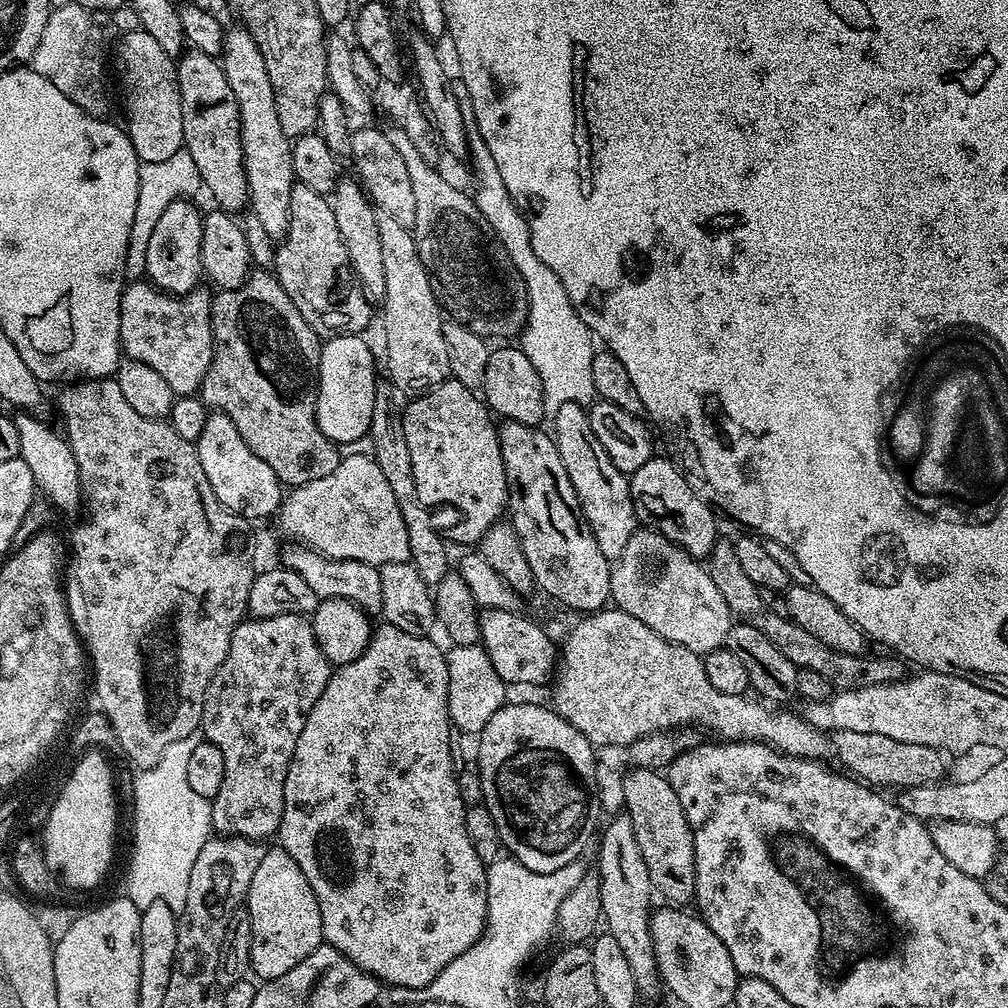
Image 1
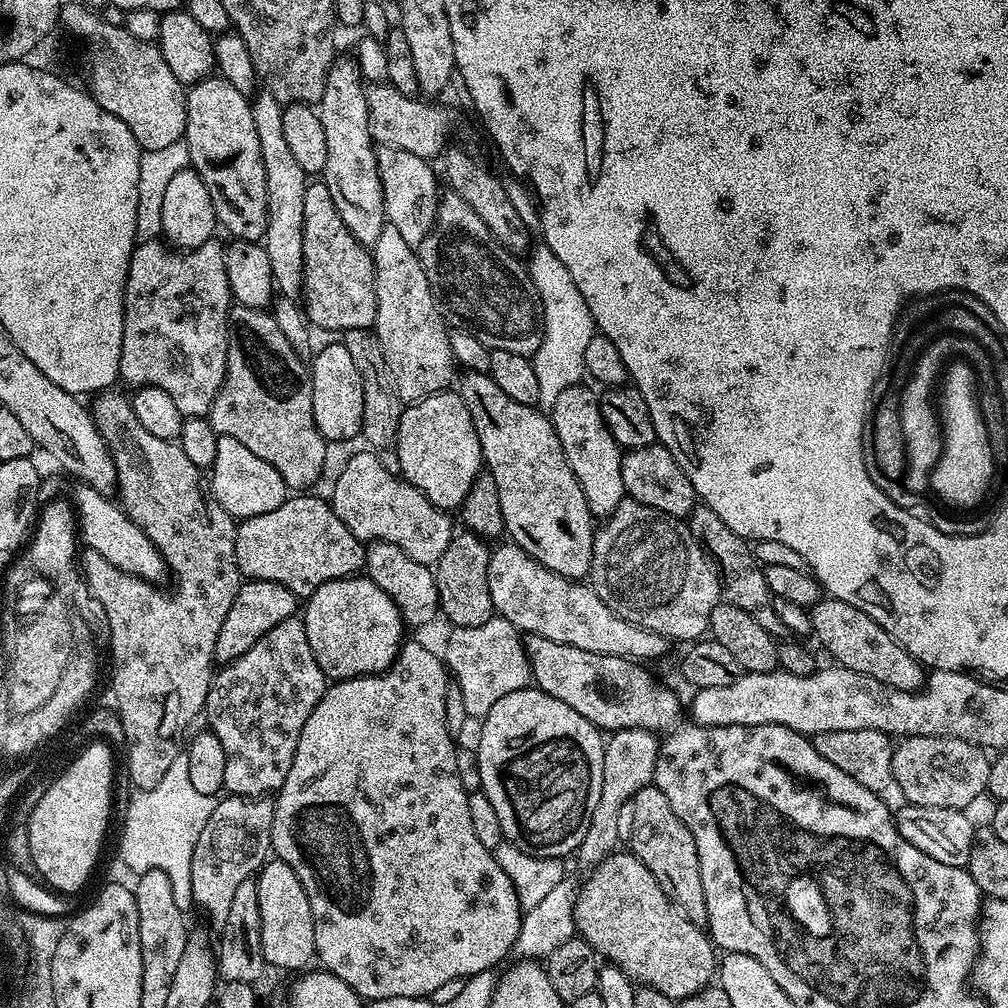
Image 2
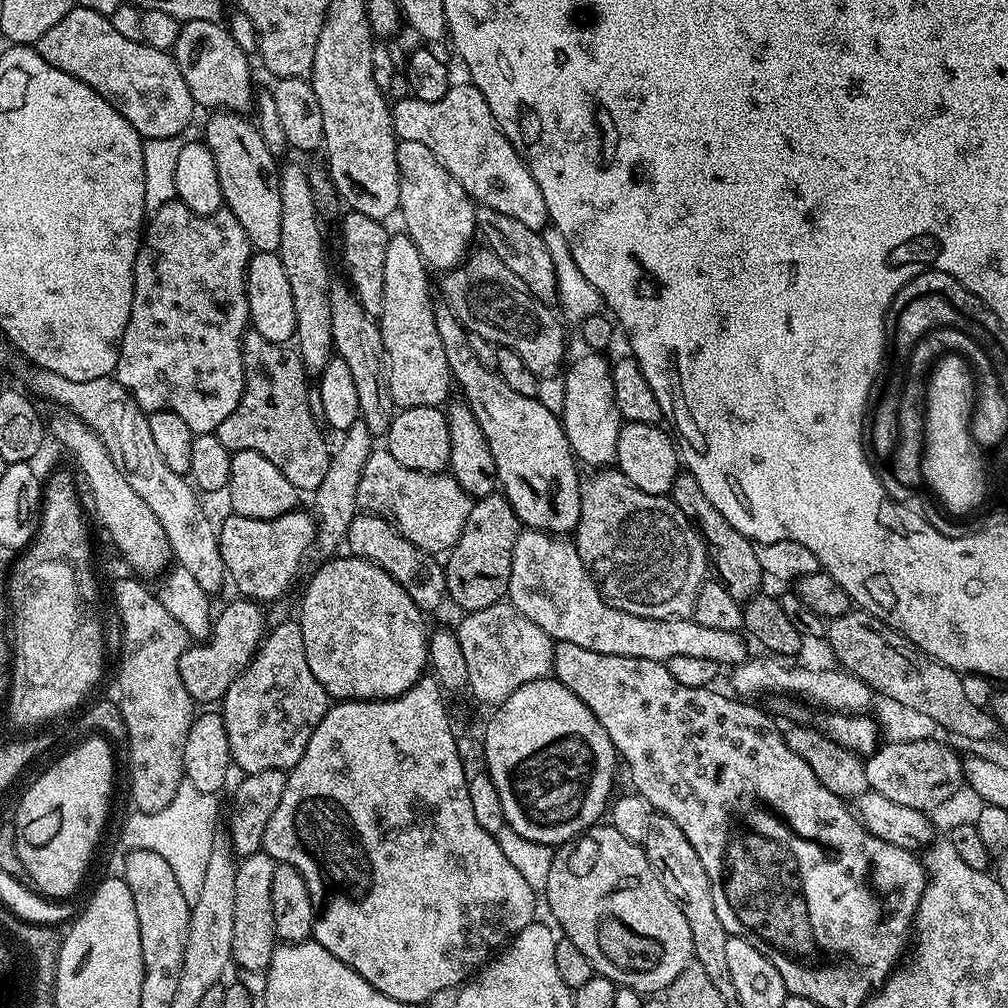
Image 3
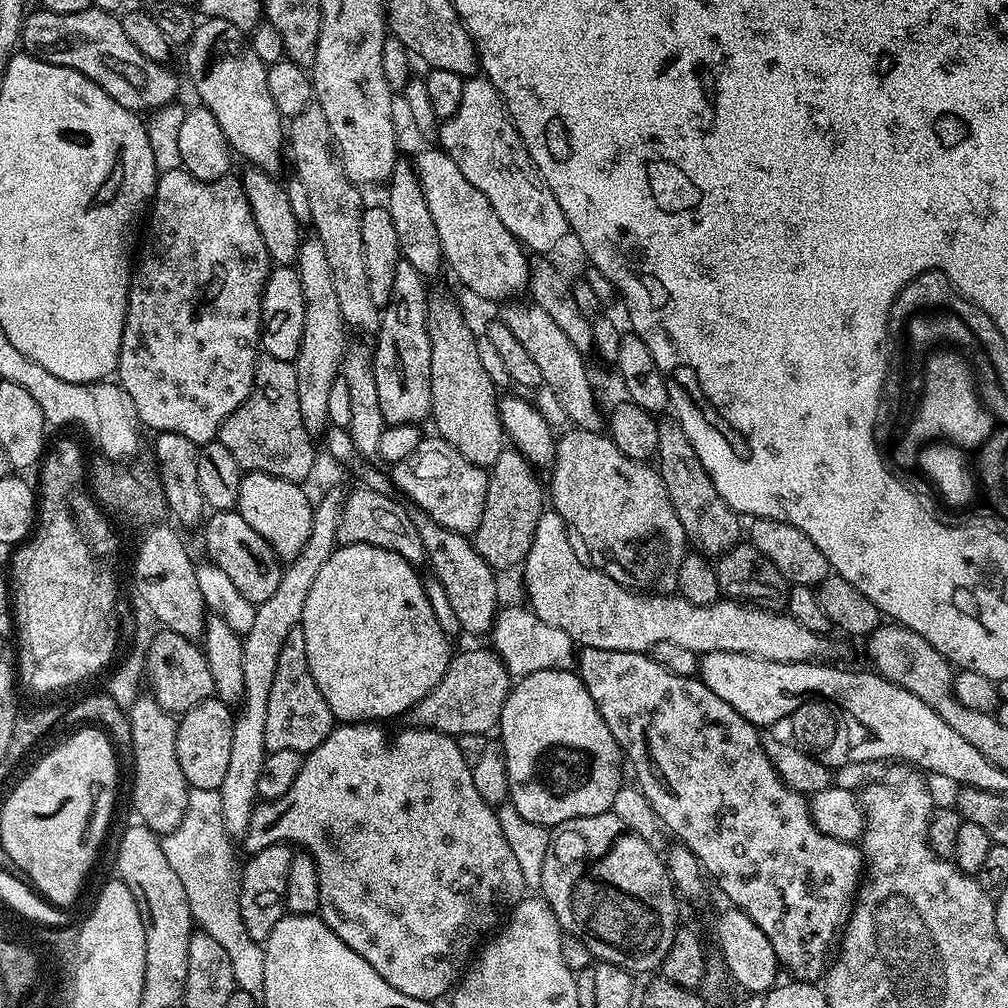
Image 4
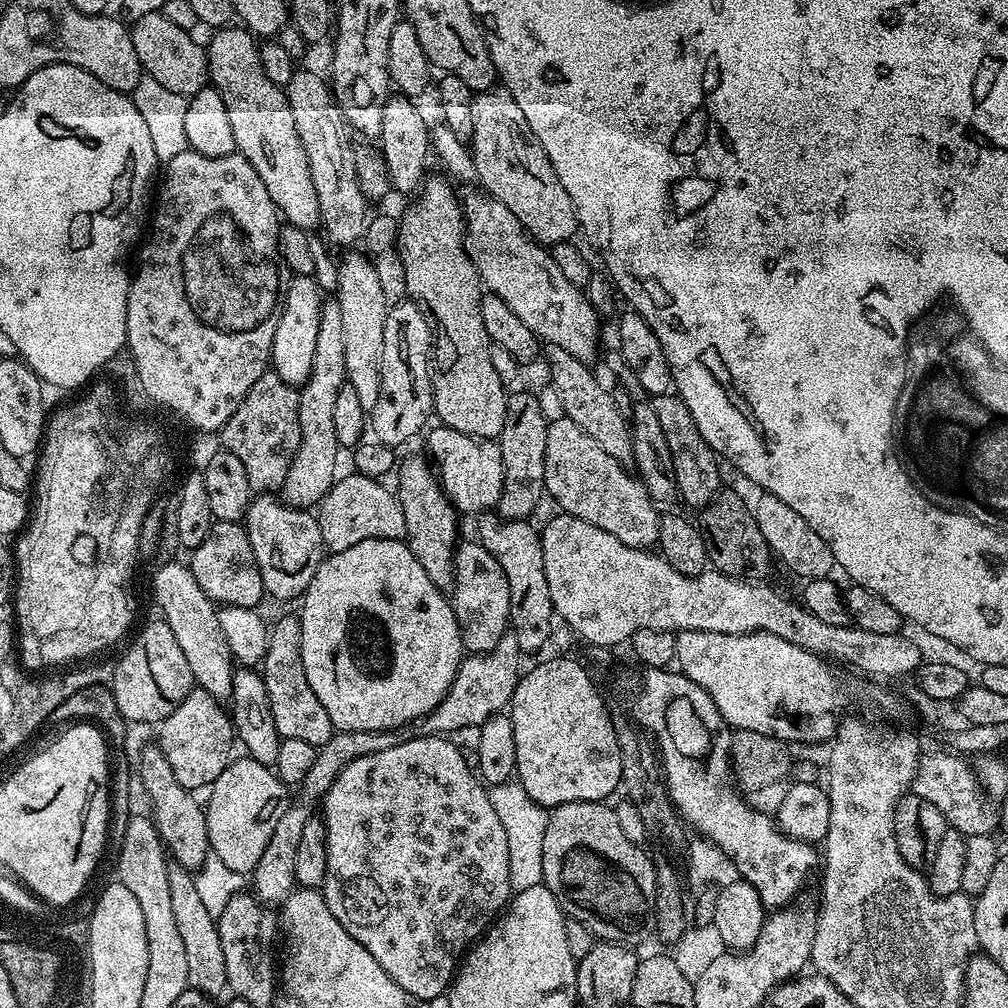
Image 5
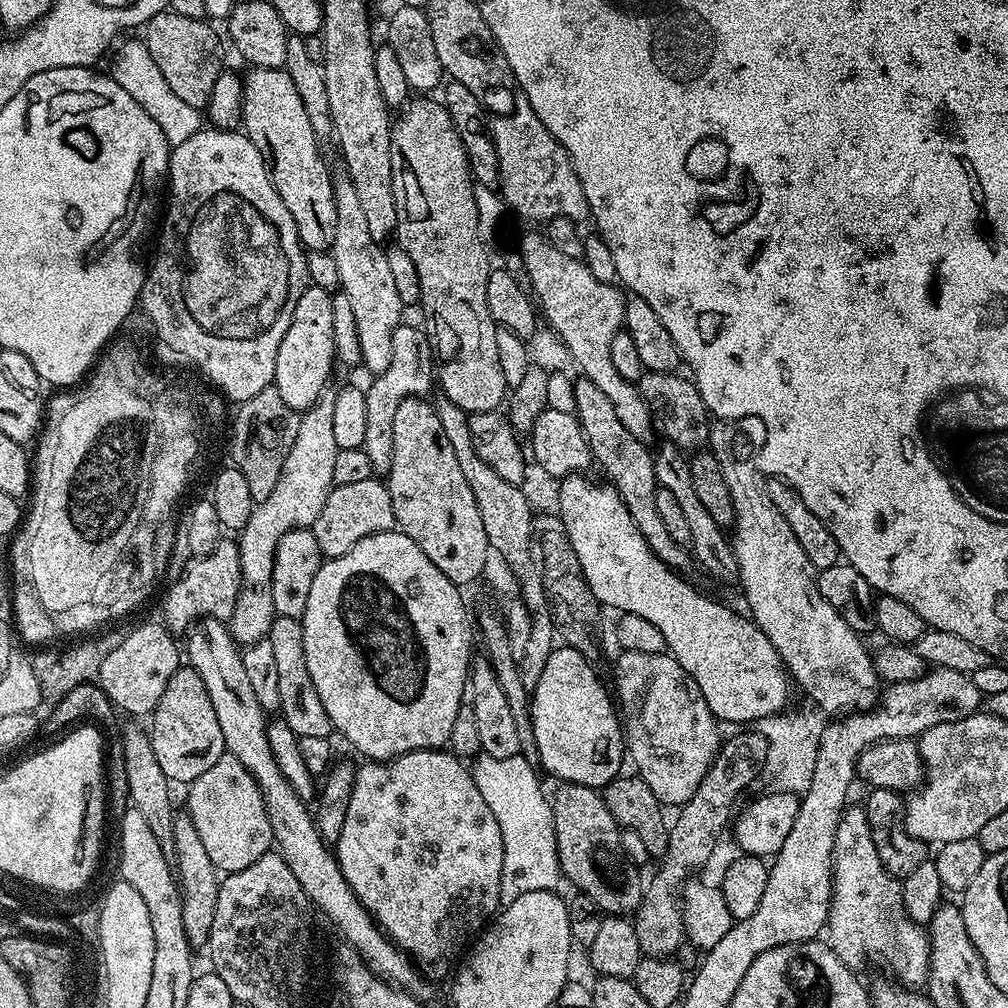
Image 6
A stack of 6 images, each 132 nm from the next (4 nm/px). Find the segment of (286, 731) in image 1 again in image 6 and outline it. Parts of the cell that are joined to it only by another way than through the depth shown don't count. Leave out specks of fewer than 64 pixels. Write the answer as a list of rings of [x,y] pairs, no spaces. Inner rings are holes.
[[[275,615],[272,617],[272,625],[266,638],[274,650],[278,669],[278,712],[286,726],[290,726],[290,730],[298,738],[331,737],[334,729],[330,722],[330,714],[326,714],[326,706],[322,706],[322,698],[318,698],[318,690],[310,678],[310,669],[306,667],[303,623],[294,618]]]

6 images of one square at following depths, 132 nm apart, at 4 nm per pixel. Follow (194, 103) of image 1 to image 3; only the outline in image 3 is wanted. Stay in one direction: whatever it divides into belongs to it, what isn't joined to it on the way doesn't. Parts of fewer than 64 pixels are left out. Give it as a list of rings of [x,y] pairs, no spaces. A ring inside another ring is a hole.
[[[216,110],[204,124],[203,143],[208,145],[218,166],[224,208],[238,218],[246,238],[257,252],[279,252],[282,242],[282,194],[277,157],[266,150],[262,134],[247,115]]]

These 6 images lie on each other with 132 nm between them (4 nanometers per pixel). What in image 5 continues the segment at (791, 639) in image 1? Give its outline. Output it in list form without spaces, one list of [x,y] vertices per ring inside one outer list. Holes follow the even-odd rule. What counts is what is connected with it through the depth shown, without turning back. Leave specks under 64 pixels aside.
[[[666,391],[660,396],[652,397],[654,414],[658,414],[658,422],[666,433],[666,442],[670,446],[670,458],[674,462],[674,478],[676,492],[693,510],[705,508],[721,491],[720,464],[716,451],[702,438],[698,426],[694,426],[694,418],[690,410],[686,410],[686,402],[682,398]]]

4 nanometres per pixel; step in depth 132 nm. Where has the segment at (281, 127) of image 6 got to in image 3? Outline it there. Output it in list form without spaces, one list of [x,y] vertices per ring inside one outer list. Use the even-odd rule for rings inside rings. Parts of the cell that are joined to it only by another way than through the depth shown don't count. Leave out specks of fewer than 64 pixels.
[[[223,23],[181,24],[174,55],[178,70],[182,70],[182,78],[186,78],[186,86],[190,86],[192,99],[201,109],[244,114],[253,107],[254,83],[252,68],[248,65],[249,53],[238,46]]]

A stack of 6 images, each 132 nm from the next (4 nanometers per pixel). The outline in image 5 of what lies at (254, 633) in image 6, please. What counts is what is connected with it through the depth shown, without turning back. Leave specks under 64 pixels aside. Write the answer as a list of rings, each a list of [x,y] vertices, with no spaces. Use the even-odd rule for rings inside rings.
[[[328,298],[320,305],[318,338],[314,345],[314,366],[310,378],[299,389],[298,422],[300,423],[300,445],[294,462],[290,462],[290,474],[279,488],[279,495],[285,504],[311,509],[319,505],[324,495],[332,489],[338,479],[336,455],[342,452],[338,434],[334,434],[334,405],[338,399],[338,390],[346,383],[346,349],[342,310],[335,298]]]

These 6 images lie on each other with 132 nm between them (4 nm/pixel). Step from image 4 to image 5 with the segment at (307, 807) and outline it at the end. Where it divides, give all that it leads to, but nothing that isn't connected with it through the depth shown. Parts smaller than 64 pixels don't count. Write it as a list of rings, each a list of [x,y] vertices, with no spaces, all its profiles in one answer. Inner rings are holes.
[[[417,736],[402,742],[398,746],[390,746],[390,750],[382,750],[382,754],[366,754],[362,758],[352,760],[338,774],[334,786],[322,798],[324,813],[322,819],[324,829],[328,831],[326,846],[326,878],[323,894],[326,906],[330,906],[330,914],[357,942],[362,942],[374,962],[406,990],[414,998],[430,1002],[434,998],[447,993],[461,963],[462,957],[472,945],[485,935],[486,929],[503,913],[510,897],[513,895],[510,882],[510,850],[506,846],[506,830],[502,830],[502,822],[498,822],[498,814],[494,814],[494,806],[490,806],[488,788],[482,783],[473,765],[462,758],[462,754],[452,745],[451,739],[444,736]],[[247,754],[241,757],[241,760],[229,760],[226,770],[222,770],[222,774],[218,774],[216,781],[207,789],[208,804],[206,800],[203,810],[206,814],[211,855],[221,860],[224,865],[230,866],[230,870],[250,874],[258,866],[258,858],[262,858],[262,850],[266,850],[266,842],[270,842],[270,834],[274,834],[274,826],[278,826],[278,818],[282,818],[288,808],[290,797],[284,781],[269,765],[258,762]]]

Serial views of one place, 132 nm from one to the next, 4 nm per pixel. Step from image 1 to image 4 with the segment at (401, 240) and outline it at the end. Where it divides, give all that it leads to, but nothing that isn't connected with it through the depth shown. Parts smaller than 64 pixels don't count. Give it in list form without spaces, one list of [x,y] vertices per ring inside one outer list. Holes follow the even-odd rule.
[[[403,258],[398,262],[394,274],[394,290],[392,300],[382,310],[380,330],[376,344],[376,352],[371,353],[372,373],[374,382],[378,386],[378,407],[382,409],[382,418],[385,425],[414,424],[419,425],[420,420],[427,421],[432,411],[430,398],[430,334],[428,333],[428,306],[424,296],[425,277],[410,266]]]

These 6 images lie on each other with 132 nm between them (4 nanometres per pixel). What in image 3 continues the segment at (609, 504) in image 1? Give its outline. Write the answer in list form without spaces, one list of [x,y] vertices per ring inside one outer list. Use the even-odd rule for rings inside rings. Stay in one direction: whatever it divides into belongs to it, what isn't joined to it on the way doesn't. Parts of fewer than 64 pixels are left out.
[[[591,350],[583,354],[567,365],[568,373],[567,368],[563,373],[566,402],[558,415],[577,461],[581,465],[589,464],[589,469],[599,470],[615,465],[622,417],[614,398],[612,364],[607,355]]]

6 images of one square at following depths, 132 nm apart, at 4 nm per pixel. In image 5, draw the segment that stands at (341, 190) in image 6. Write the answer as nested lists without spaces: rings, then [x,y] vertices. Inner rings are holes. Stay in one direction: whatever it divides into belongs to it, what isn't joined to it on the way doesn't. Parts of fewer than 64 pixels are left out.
[[[352,250],[343,261],[339,261],[337,288],[334,298],[342,310],[342,327],[344,328],[346,349],[346,382],[354,386],[358,399],[366,410],[371,410],[378,402],[378,390],[382,390],[382,334],[386,330],[386,314],[390,307],[386,294],[374,274],[374,266],[363,251]]]

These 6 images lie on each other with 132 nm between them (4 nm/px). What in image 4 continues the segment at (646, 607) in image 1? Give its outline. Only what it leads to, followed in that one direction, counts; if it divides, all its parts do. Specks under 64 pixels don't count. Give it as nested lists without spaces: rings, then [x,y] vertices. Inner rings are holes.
[[[572,426],[569,427],[563,435],[564,434],[564,437],[561,435],[559,439],[557,439],[556,456],[550,465],[550,473],[552,472],[550,504],[554,511],[564,519],[564,523],[567,524],[569,529],[574,533],[575,539],[579,541],[579,543],[580,540],[584,543],[584,548],[588,551],[589,557],[587,556],[587,559],[590,561],[591,567],[599,568],[600,571],[604,572],[614,582],[618,582],[623,588],[647,590],[652,594],[675,593],[680,562],[689,551],[690,545],[688,542],[688,536],[682,530],[682,522],[678,522],[678,514],[674,514],[674,506],[670,506],[670,494],[666,494],[666,486],[662,482],[659,471],[657,471],[651,463],[626,458],[626,454],[622,454],[622,450],[618,450],[618,446],[614,446],[612,437],[604,432],[587,432],[581,428]]]

